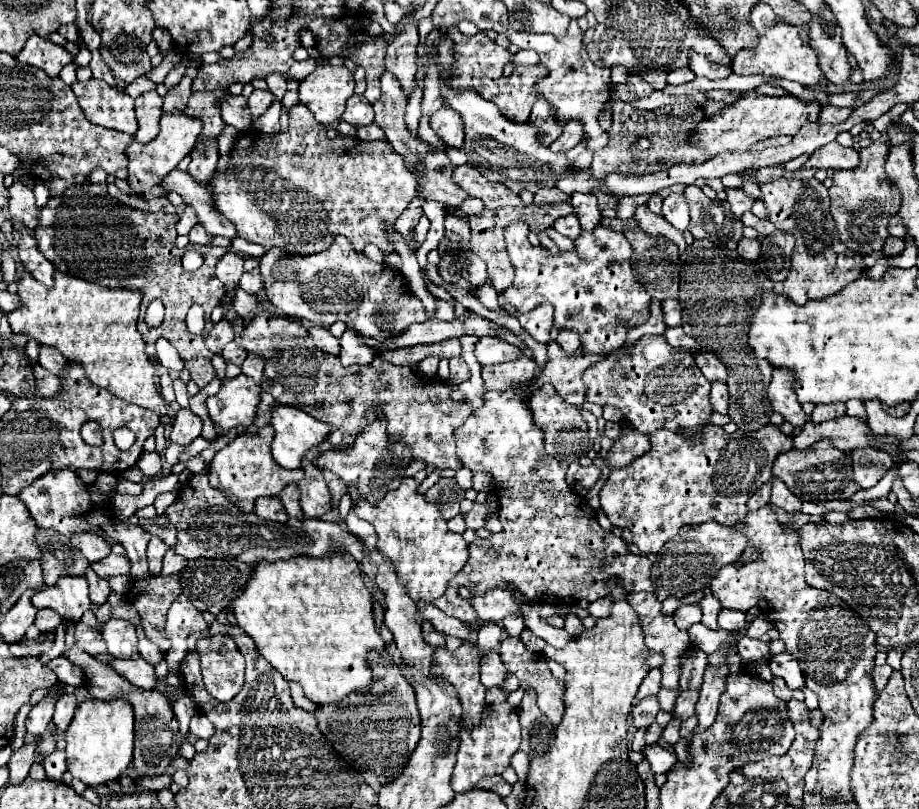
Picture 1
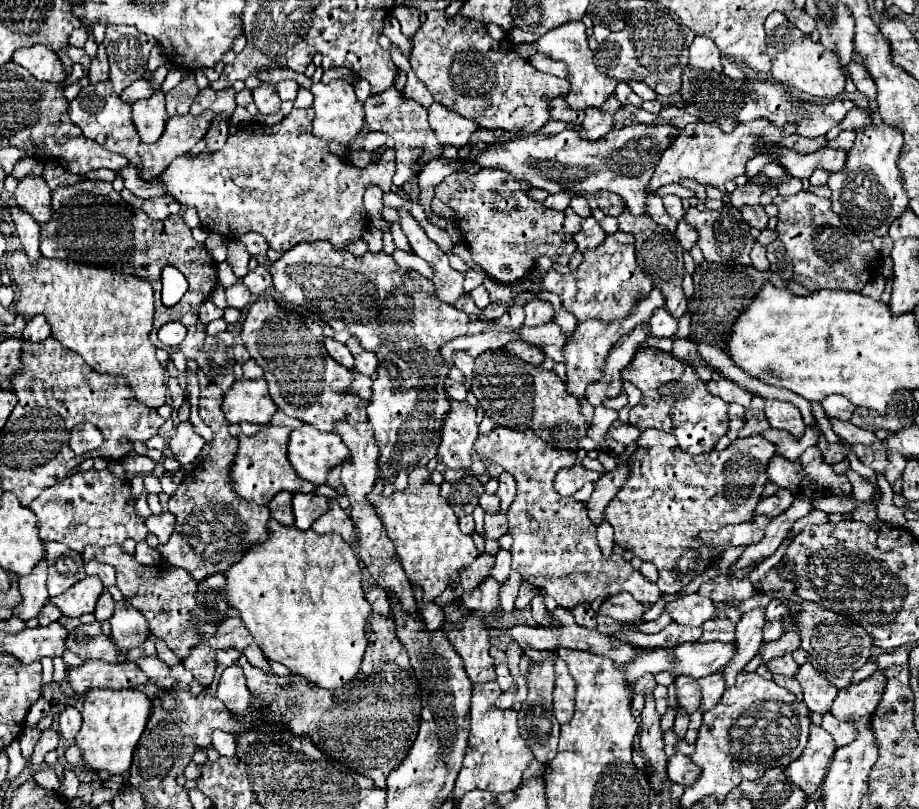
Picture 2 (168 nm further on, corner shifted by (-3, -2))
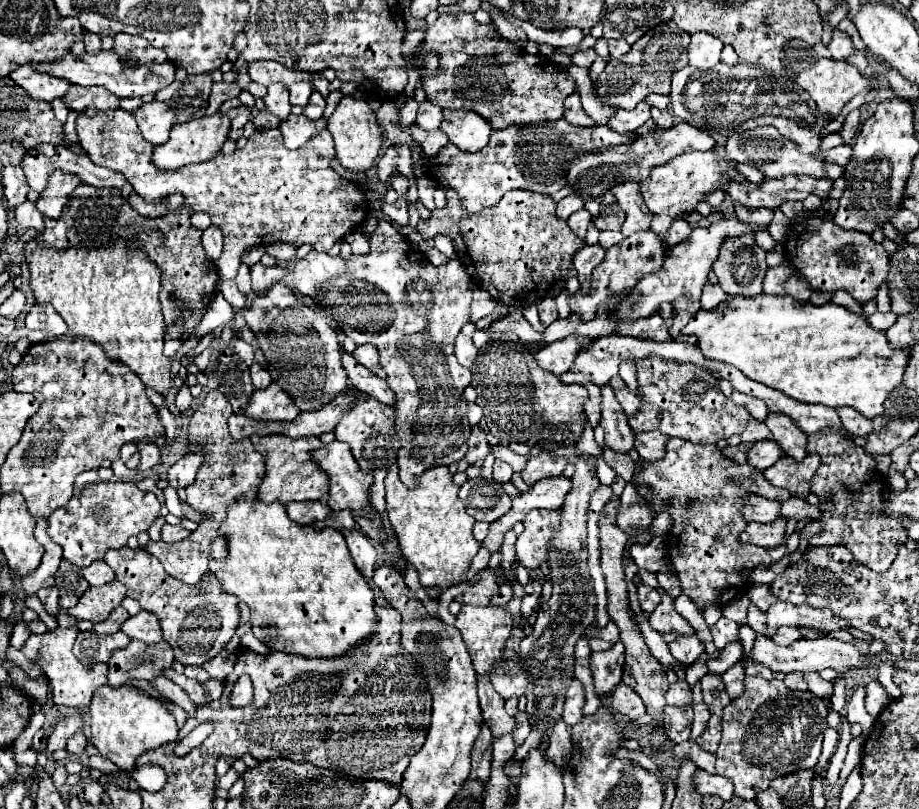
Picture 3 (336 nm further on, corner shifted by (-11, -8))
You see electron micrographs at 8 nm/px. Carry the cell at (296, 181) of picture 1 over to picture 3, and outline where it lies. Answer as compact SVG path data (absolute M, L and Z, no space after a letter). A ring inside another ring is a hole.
M115 110L115 116L109 118L105 112L89 118L79 114L77 116L77 136L81 148L89 154L91 162L97 166L105 166L109 170L121 172L125 180L133 186L133 190L143 196L147 202L157 202L157 198L167 198L173 192L181 192L193 212L207 212L211 222L221 228L223 232L223 254L217 260L217 268L225 280L233 280L239 270L239 258L245 248L251 246L269 246L275 242L291 242L295 246L311 244L319 252L327 252L339 238L343 238L349 230L355 230L365 222L367 216L367 200L365 194L343 178L331 168L333 158L333 138L329 130L323 130L319 136L313 136L307 144L297 150L287 150L277 128L271 130L255 130L245 144L245 148L235 150L229 156L215 156L209 162L189 164L176 170L161 170L153 166L151 152L153 146L141 136L135 116L125 110Z

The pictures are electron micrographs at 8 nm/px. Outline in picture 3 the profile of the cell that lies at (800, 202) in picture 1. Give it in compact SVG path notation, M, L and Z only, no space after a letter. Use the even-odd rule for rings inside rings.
M813 218L803 222L807 226L803 236L793 236L787 242L787 256L813 290L849 292L857 302L865 304L877 296L877 290L887 280L889 254L885 248L871 240L869 234L857 230L841 230L835 222Z

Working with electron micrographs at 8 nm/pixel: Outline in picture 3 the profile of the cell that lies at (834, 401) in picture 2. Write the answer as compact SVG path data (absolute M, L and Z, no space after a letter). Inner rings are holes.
M843 406L843 408L837 410L837 414L839 414L839 418L841 418L843 428L845 428L853 438L857 438L857 436L867 436L867 434L873 432L871 420L867 420L867 418L861 416L861 414L857 414L857 410Z

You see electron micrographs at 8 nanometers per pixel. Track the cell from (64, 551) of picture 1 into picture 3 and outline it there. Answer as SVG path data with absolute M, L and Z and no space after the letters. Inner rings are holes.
M61 562L55 582L59 588L59 606L69 610L71 606L77 604L77 600L83 596L83 592L89 588L85 578L81 578L81 568L73 566L71 562Z

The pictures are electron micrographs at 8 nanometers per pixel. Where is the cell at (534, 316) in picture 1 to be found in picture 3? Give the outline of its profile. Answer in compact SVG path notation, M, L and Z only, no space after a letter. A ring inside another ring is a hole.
M545 296L541 302L537 302L537 310L539 310L539 318L543 326L549 326L557 320L557 306L551 296Z

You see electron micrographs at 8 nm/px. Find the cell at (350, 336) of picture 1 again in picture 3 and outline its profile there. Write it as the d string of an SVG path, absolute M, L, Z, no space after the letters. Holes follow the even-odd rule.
M373 344L357 346L357 350L353 352L353 356L357 358L359 364L363 364L365 368L369 368L373 374L385 378L385 372L383 372L383 368L379 366L379 354L377 354L377 348L375 348Z

